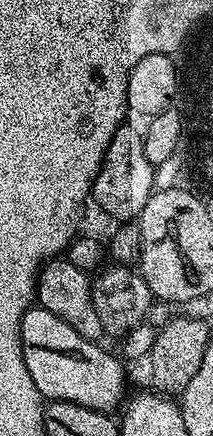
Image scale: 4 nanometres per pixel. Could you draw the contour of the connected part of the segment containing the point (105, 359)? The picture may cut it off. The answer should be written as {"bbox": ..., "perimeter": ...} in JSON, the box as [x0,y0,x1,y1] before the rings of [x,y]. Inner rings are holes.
{"bbox":[20,305,125,412],"perimeter":[[[33,305],[22,316],[20,343],[30,380],[34,380],[34,388],[38,388],[41,398],[54,402],[73,402],[105,412],[112,412],[116,405],[119,407],[125,401],[125,363],[116,354],[117,359],[110,351],[103,350],[99,341],[84,339],[64,320],[44,310],[41,305]]]}

